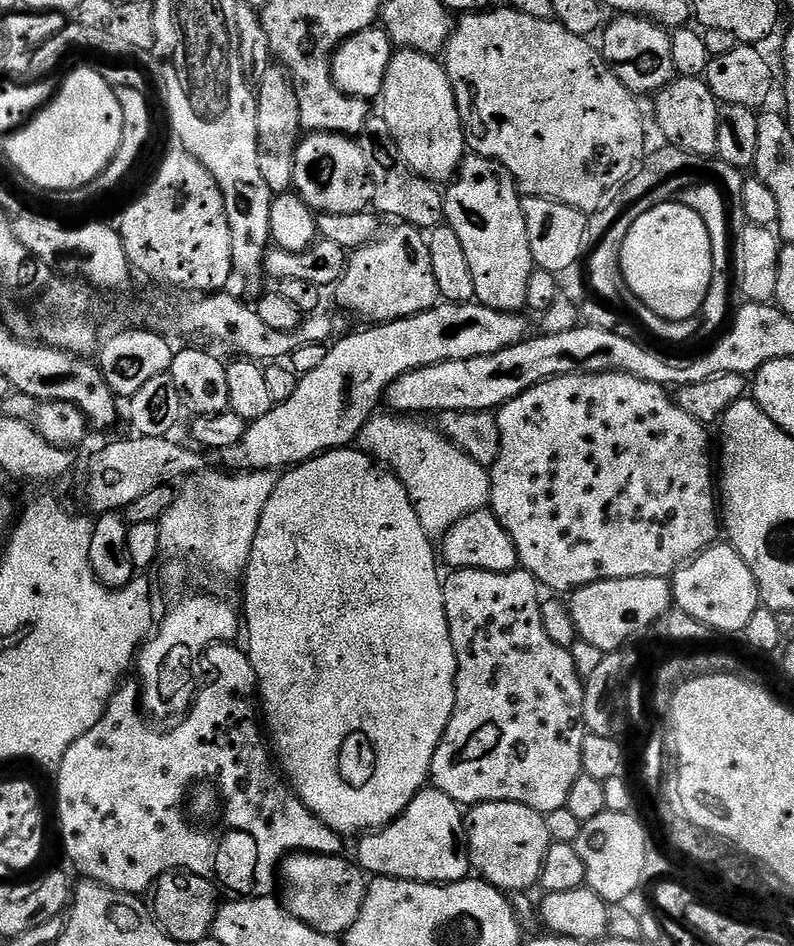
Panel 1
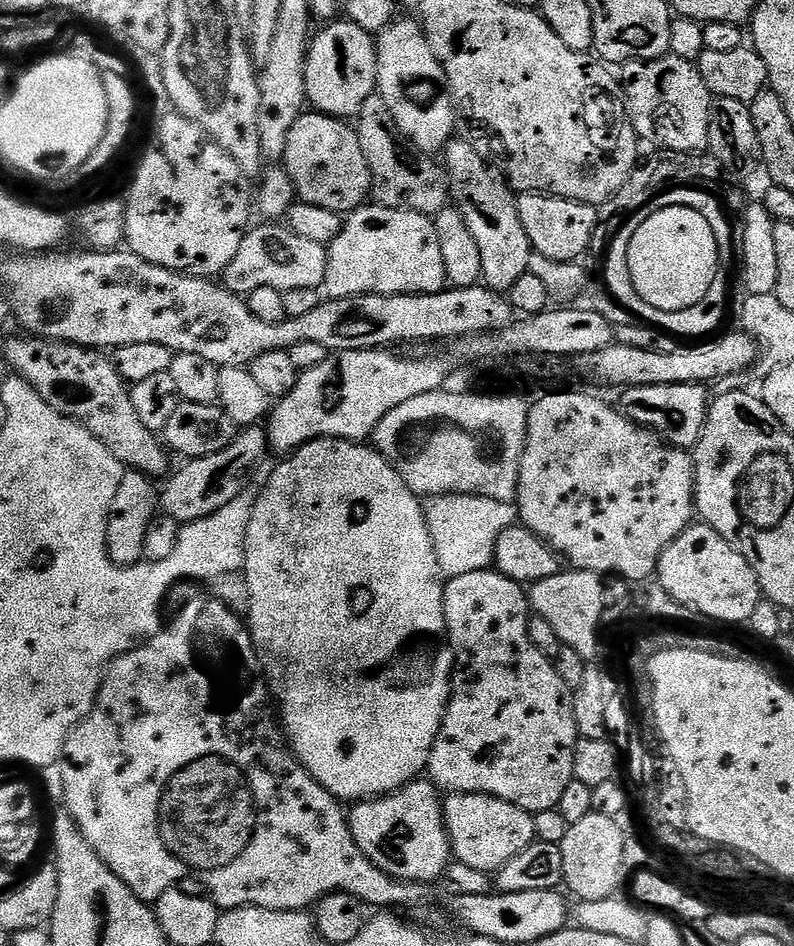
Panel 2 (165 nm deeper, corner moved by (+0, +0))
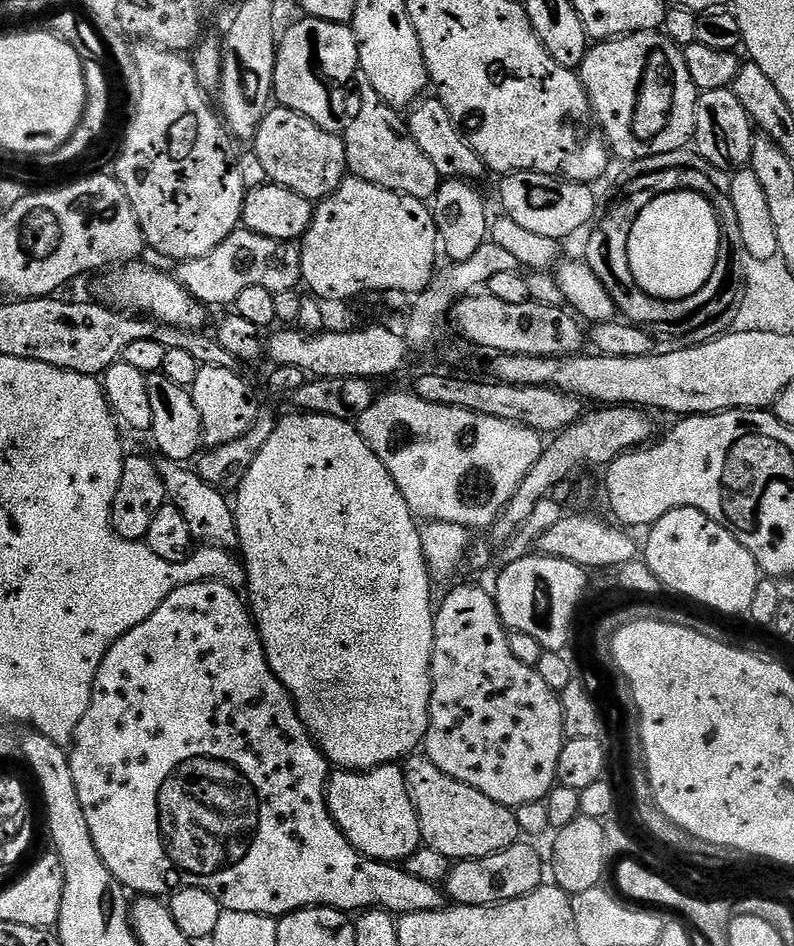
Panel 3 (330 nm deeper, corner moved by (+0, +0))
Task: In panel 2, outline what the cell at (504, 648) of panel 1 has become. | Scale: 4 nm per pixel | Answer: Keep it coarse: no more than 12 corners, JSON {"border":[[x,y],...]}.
{"border":[[525,585],[444,586],[445,793],[533,814],[574,778],[573,689]]}

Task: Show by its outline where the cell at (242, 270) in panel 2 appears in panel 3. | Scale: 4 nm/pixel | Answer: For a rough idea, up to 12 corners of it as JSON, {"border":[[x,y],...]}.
{"border":[[237,230],[183,261],[177,282],[232,306],[250,286],[301,283],[299,243]]}

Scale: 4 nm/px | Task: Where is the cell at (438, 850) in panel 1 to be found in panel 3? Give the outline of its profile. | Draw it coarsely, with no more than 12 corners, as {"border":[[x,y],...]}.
{"border":[[399,763],[333,771],[334,822],[364,856],[422,846]]}

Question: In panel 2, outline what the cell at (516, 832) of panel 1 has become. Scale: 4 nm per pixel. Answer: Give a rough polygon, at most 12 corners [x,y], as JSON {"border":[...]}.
{"border":[[497,796],[443,801],[452,856],[495,874],[536,840],[534,815]]}

